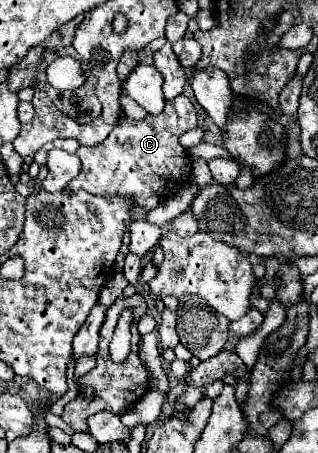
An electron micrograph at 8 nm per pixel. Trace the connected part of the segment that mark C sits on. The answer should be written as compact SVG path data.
M185 94L167 100L165 110L157 116L149 114L145 120L121 118L101 144L77 150L83 168L69 182L67 192L87 190L105 198L133 198L135 206L153 210L165 194L171 194L177 186L185 186L191 178L191 158L179 144L179 136L191 128L197 128L197 112Z

